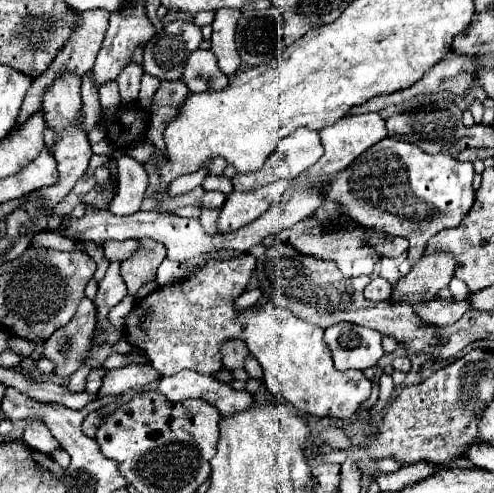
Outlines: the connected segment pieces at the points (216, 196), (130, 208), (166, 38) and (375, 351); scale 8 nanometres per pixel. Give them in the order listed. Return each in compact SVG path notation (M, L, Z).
M209 191L203 195L201 199L201 207L207 207L207 209L217 209L217 207L223 207L225 203L225 195L219 193L219 191Z
M119 157L119 193L113 199L109 211L113 215L131 215L141 209L141 201L147 189L147 171L133 157Z
M173 21L145 45L145 73L175 81L181 79L189 55L199 49L201 29L191 21Z
M337 323L325 329L325 343L331 351L337 371L375 367L385 355L381 347L381 333L353 323Z

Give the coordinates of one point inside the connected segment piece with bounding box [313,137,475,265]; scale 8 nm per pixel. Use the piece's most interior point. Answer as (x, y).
(394, 187)

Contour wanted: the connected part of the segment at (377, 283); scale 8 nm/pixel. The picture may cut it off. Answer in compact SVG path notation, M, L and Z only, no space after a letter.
M375 277L375 279L365 287L365 299L375 301L375 303L387 301L387 299L391 297L391 291L393 291L393 287L391 287L391 283L389 283L387 279Z

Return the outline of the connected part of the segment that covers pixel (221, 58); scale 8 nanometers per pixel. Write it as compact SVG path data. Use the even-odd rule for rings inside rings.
M221 9L215 13L213 21L213 37L211 37L211 51L215 53L219 67L225 75L233 75L239 65L239 53L235 47L235 27L241 11L237 9Z

